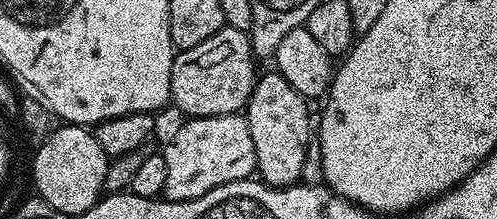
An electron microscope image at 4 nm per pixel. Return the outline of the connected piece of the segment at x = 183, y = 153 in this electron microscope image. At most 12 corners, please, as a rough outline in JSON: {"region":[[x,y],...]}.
{"region":[[247,116],[193,117],[162,149],[170,201],[256,173]]}

